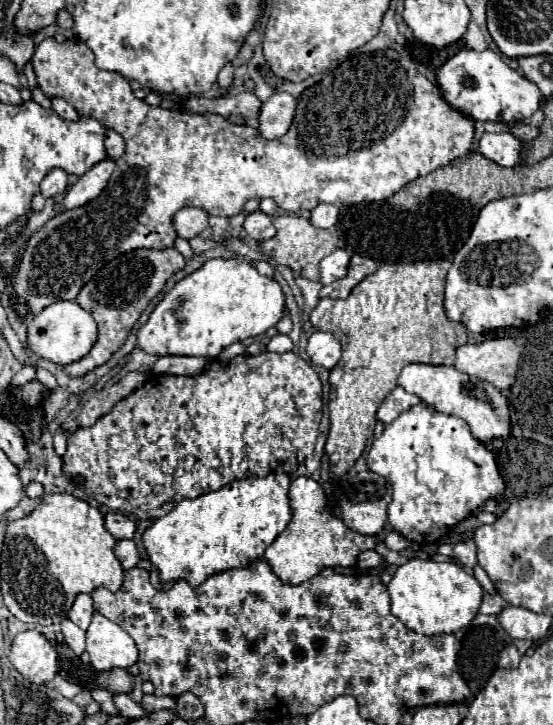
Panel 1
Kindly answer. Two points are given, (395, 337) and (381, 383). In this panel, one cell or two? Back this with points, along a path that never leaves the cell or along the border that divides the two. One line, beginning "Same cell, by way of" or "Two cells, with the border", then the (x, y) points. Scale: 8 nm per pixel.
Same cell, by way of (388, 360)

